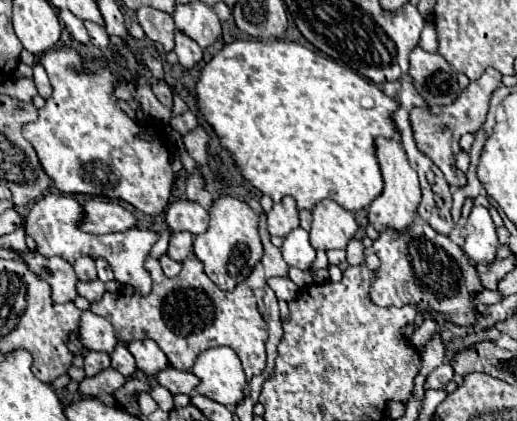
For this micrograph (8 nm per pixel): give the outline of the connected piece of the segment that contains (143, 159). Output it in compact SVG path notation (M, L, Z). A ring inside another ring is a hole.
M56 48L46 52L40 58L40 64L46 68L48 78L52 82L52 96L46 100L46 106L38 110L38 120L32 124L26 124L22 134L26 140L34 146L38 160L52 180L52 186L64 194L98 194L108 198L120 198L142 210L144 214L156 216L162 214L170 200L170 188L172 188L172 164L170 164L170 150L166 144L166 138L162 134L162 128L158 128L158 138L152 142L144 142L136 138L136 132L140 126L130 120L118 106L116 98L112 94L116 86L116 74L112 74L108 68L104 68L104 60L86 64L78 52L72 48ZM70 66L82 66L88 68L90 74L72 74Z

